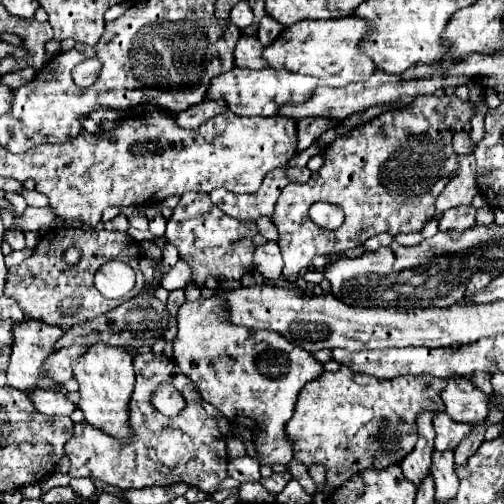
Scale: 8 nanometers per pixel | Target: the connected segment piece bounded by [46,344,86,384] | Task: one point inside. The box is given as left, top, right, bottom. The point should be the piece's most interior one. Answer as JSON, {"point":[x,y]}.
{"point":[59,365]}

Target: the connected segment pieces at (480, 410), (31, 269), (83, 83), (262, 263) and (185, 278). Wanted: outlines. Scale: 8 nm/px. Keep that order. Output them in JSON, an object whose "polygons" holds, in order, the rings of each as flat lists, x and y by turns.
{"polygons":[[[448,378,448,386,442,392,446,404,446,414,454,422,478,426,486,422,490,412,490,402,486,394,480,394,478,388,466,378]],[[66,226,50,228,40,238,38,246,34,248,34,254,26,258,22,264,12,266,8,270,8,282,4,294,8,298,14,298,28,318,40,320,48,326,72,328,80,322,102,316,110,312,116,304,120,304,104,298,94,288,96,270,110,260,122,260,134,268,136,272,134,294,138,294,146,282,138,266,142,260,142,250,140,246,136,246,132,236,110,230,86,232,80,228,66,228]],[[88,58,74,67,71,72,72,78,80,88,88,88,94,84,102,68,101,62,96,58]],[[266,242,264,246,256,246,254,250,254,268,266,280,278,280,282,274,282,254,276,242]],[[178,260,176,266,174,266,168,274,164,274,164,278,162,278,162,286,164,286,166,290,186,288,186,284,190,282,190,278,192,278,192,268,190,268,186,262]]]}

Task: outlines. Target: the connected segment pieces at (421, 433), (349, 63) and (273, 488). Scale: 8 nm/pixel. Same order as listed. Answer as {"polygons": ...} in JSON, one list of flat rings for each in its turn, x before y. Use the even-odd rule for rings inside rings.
{"polygons":[[[422,412,416,420,418,428,418,442,416,448,400,462,400,468,404,476,414,484,420,486,420,482,430,476,432,466,432,452,434,452,434,428,432,428,432,412]],[[356,16,340,18,340,20,302,20,280,32,280,36,264,48,264,62,268,62,274,70,288,70,304,76,326,78,326,76,342,76,342,78,368,78,374,74,374,62,358,50,358,42,362,34,368,30,368,22]],[[284,472,284,474,274,474,274,476,270,476,270,478,260,478,260,484,270,492,270,494,280,494,282,492,282,488,286,486,286,482,290,480,292,476,288,474,288,472]]]}

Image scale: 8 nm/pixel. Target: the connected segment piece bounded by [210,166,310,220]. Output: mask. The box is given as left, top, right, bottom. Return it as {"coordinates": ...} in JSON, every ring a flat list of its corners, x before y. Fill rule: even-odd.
{"coordinates":[[284,166,284,168,276,168,276,170,268,172,262,186,254,194,234,194,224,188,216,188,210,192,210,198,222,212,226,212,234,218,256,220,262,214,272,216,274,204,282,192,282,188,286,188,288,184,294,184,294,182,298,182,298,184,308,182,308,178,310,178,308,168]]}

